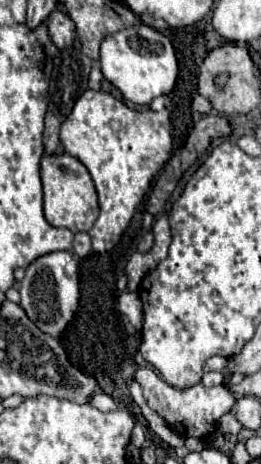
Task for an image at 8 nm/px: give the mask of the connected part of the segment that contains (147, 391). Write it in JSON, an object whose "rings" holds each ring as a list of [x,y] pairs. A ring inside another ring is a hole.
{"rings":[[[139,368],[135,374],[135,380],[141,384],[143,388],[143,396],[149,404],[151,410],[155,410],[175,432],[179,432],[185,438],[207,438],[211,432],[217,430],[217,422],[223,414],[231,412],[233,404],[235,404],[235,396],[233,392],[229,392],[223,384],[221,386],[213,386],[213,388],[205,388],[203,384],[195,384],[191,388],[179,390],[173,388],[171,384],[167,384],[157,372],[153,372],[151,368]]]}

